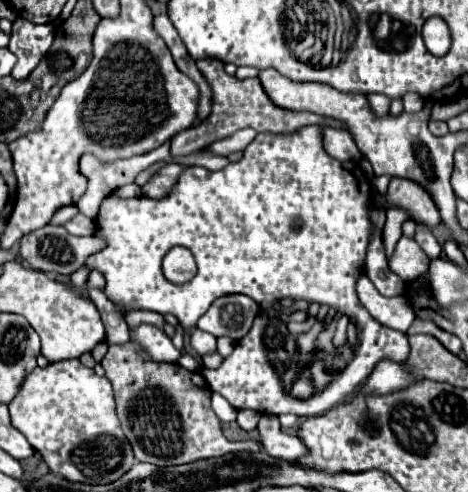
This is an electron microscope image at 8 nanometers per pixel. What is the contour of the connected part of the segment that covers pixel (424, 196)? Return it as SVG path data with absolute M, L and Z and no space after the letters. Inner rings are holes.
M392 177L390 185L388 185L388 195L380 197L380 205L382 207L398 205L398 207L406 209L414 221L420 221L428 227L436 227L440 223L440 211L438 211L434 199L430 197L430 193L426 189L422 189L420 183L414 183L408 179Z

